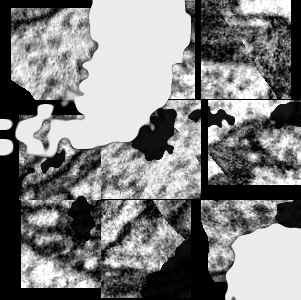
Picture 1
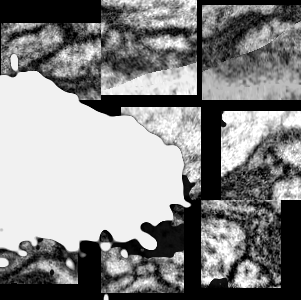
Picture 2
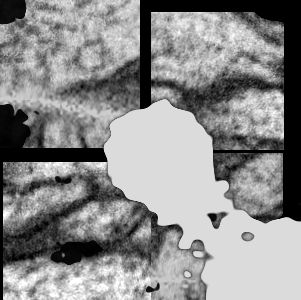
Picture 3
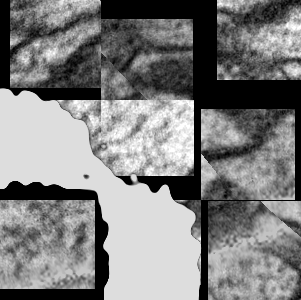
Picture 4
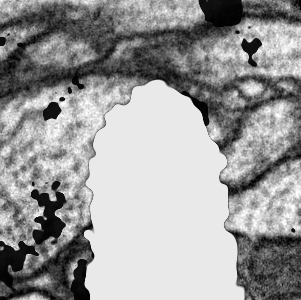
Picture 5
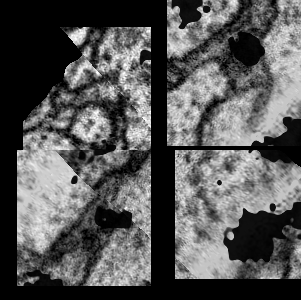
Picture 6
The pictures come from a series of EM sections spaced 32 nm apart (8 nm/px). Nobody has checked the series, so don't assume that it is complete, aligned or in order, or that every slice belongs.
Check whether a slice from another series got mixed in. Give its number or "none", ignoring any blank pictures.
none

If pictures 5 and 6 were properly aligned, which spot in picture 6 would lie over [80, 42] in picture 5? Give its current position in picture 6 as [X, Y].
[98, 182]

